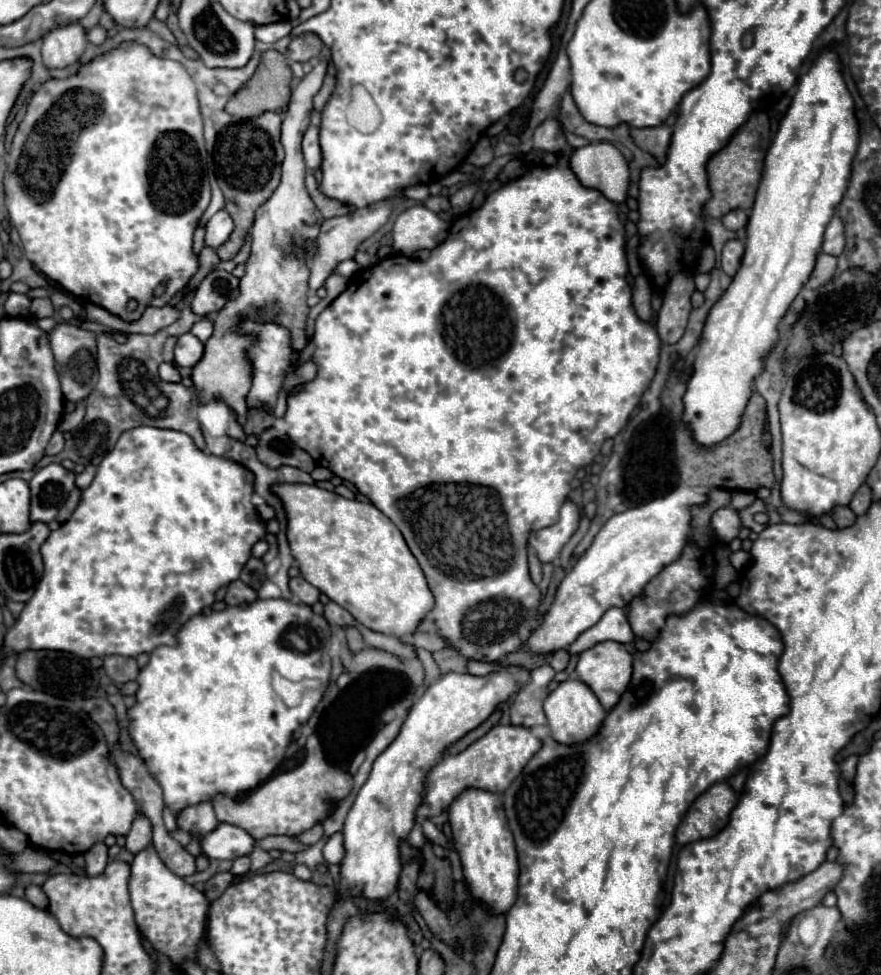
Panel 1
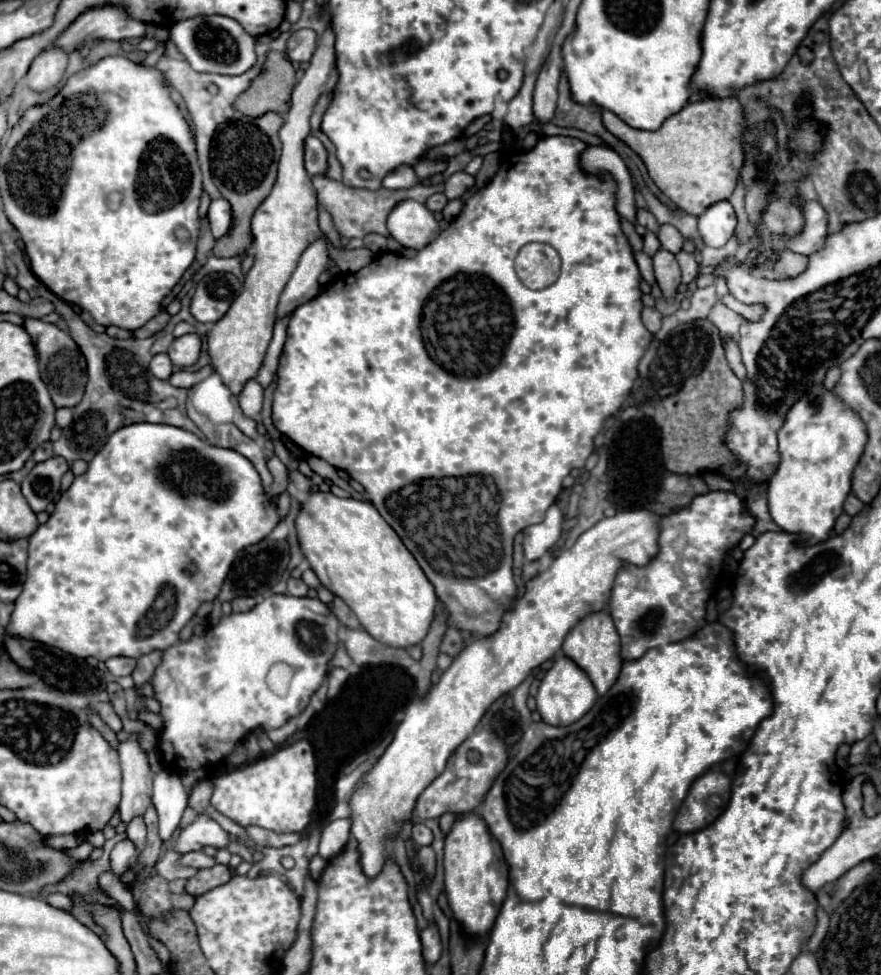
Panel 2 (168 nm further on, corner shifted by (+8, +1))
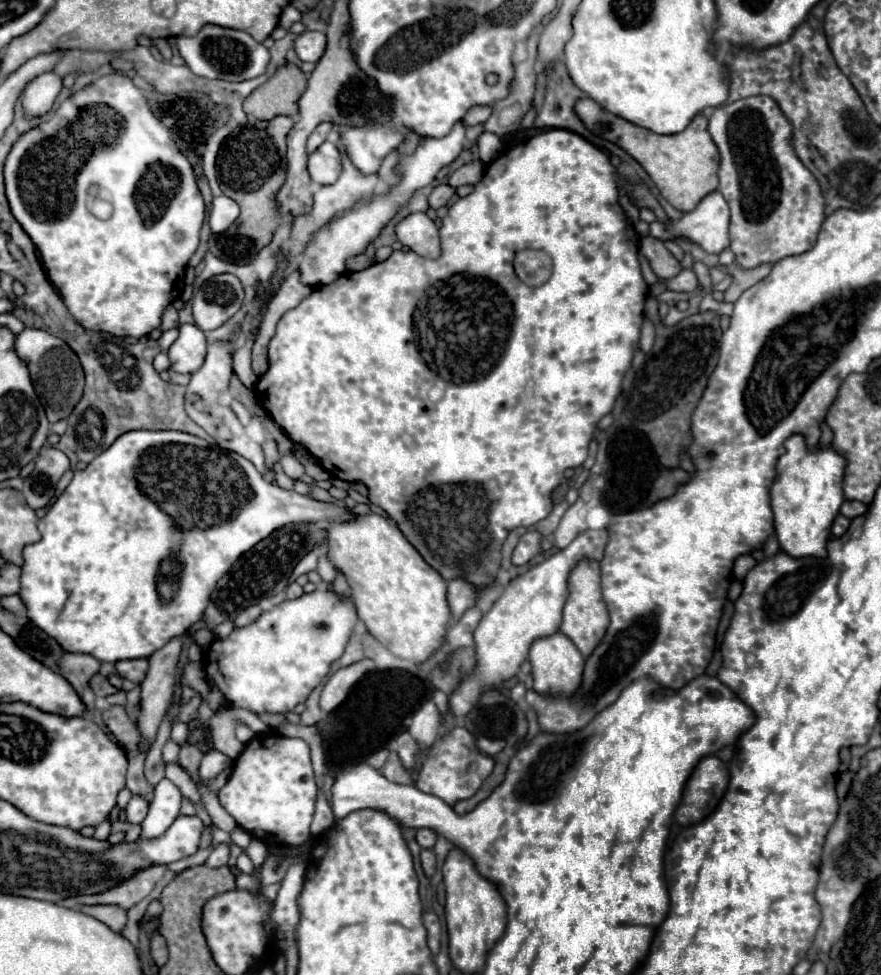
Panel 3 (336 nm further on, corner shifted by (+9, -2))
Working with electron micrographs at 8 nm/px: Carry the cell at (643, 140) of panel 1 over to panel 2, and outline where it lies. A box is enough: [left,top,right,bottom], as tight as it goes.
[602,97,746,217]

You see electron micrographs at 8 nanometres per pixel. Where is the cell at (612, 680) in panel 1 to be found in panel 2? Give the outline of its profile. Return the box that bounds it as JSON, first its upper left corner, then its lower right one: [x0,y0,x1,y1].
[562,611,622,695]

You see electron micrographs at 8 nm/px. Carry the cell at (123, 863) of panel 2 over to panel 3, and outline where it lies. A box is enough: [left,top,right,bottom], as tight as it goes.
[141,778,181,838]

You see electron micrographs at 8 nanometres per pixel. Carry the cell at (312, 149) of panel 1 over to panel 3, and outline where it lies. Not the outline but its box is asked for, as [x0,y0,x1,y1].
[309,142,341,184]

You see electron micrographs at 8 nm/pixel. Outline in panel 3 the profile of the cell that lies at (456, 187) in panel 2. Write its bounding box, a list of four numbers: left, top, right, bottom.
[449,160,485,188]

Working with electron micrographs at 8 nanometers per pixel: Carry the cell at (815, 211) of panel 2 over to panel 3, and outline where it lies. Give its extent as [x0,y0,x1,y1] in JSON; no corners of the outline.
[709,96,825,268]

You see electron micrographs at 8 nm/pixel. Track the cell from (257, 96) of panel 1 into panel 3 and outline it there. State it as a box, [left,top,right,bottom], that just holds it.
[243,64,307,120]

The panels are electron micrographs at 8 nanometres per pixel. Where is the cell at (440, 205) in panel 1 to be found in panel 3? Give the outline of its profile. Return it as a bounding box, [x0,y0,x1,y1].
[429,184,455,208]

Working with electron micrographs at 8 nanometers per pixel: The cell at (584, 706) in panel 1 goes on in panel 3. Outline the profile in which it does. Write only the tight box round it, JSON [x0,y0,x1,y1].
[529,632,585,692]

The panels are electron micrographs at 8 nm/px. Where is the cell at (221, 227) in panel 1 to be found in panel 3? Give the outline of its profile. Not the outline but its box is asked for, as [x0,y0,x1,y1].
[209,196,239,234]

